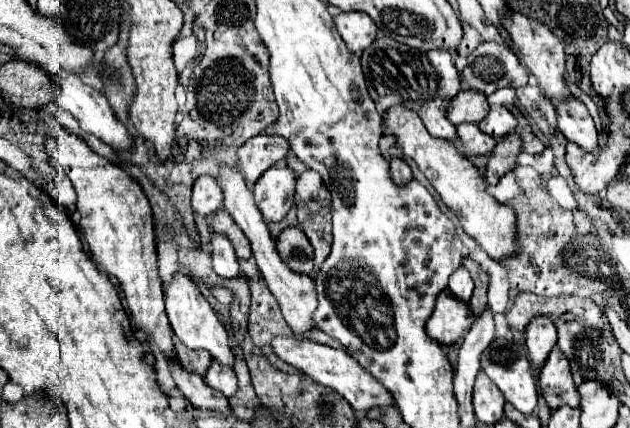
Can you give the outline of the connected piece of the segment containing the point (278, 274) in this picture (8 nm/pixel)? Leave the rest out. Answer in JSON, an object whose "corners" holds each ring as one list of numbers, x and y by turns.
{"corners":[[223,167,221,169,221,175,217,177,223,193,225,193,225,201,223,201,223,207,229,211,229,215,233,217,233,221,239,225,239,229,247,235,247,239,251,241,251,247,253,247,253,259,267,283,267,287,271,289,273,297,279,301,281,305,281,311,283,311,283,317,285,321,289,323,289,327,293,329,295,335,303,335,305,331,313,329,315,323,311,319,313,311,317,309,317,297,315,297,315,287,313,287,313,279,309,275,303,275,303,273,295,273,295,271,289,271,289,267,285,267,285,263,281,261,277,249,275,249,275,239,271,237,269,233,269,227,267,223,263,221,263,215,259,211,259,207,255,205,255,199,253,199,253,191,245,185,245,179,239,171,235,169,229,169,229,167]]}

